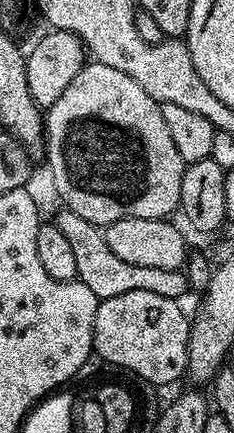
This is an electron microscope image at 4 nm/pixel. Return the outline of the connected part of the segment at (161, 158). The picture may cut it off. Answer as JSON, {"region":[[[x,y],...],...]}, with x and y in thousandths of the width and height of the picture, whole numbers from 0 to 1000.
{"region":[[[368,145],[338,171],[303,180],[286,208],[235,226],[184,275],[184,353],[209,367],[226,425],[291,487],[419,522],[509,513],[509,503],[701,508],[761,487],[795,379],[782,365],[765,365],[765,346],[714,303],[688,242],[628,217],[628,208],[611,208],[611,199],[594,199],[594,189],[577,189],[577,180],[543,180],[526,162],[491,162],[474,152]]]}

